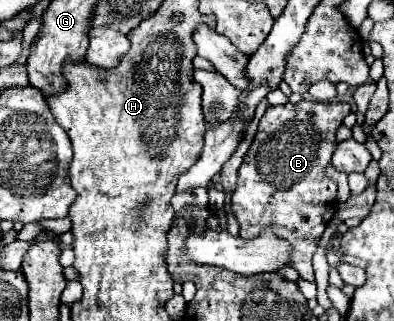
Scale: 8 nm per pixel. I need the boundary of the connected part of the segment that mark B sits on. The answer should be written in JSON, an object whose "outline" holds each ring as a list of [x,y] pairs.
{"outline":[[[306,103],[306,121],[272,121],[268,113],[258,123],[258,133],[244,163],[232,195],[232,211],[244,239],[256,237],[266,225],[274,225],[278,237],[292,245],[292,267],[302,279],[314,281],[312,257],[324,227],[336,215],[336,183],[324,173],[336,147],[336,129],[350,113],[350,103]]]}

